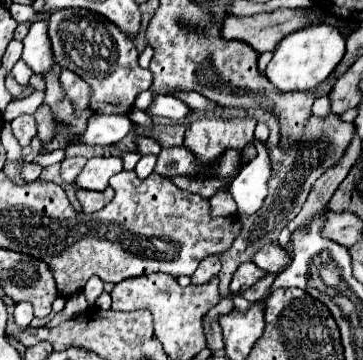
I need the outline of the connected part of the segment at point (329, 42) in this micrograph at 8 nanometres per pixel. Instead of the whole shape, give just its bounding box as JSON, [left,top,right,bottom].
[267,25,345,91]

